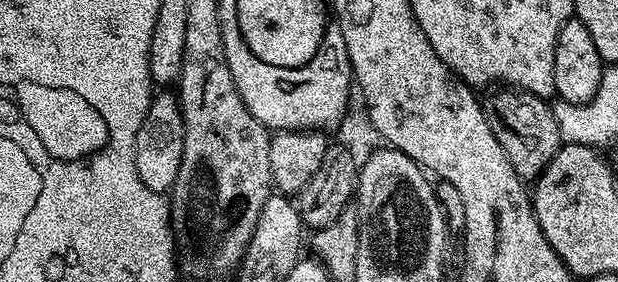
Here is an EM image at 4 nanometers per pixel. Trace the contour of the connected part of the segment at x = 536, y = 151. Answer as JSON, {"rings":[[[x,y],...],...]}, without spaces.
{"rings":[[[499,88],[491,93],[495,92],[485,101],[489,128],[493,128],[493,136],[497,136],[509,164],[513,164],[520,178],[534,180],[547,167],[549,160],[553,160],[561,145],[552,103],[514,88]]]}

